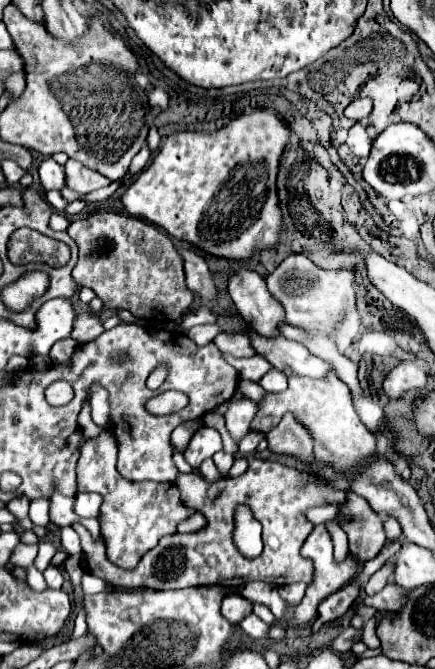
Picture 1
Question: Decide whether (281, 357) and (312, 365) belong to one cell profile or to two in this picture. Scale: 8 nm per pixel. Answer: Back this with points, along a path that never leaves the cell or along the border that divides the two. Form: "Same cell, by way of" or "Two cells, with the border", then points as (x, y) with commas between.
Same cell, by way of (296, 362)

